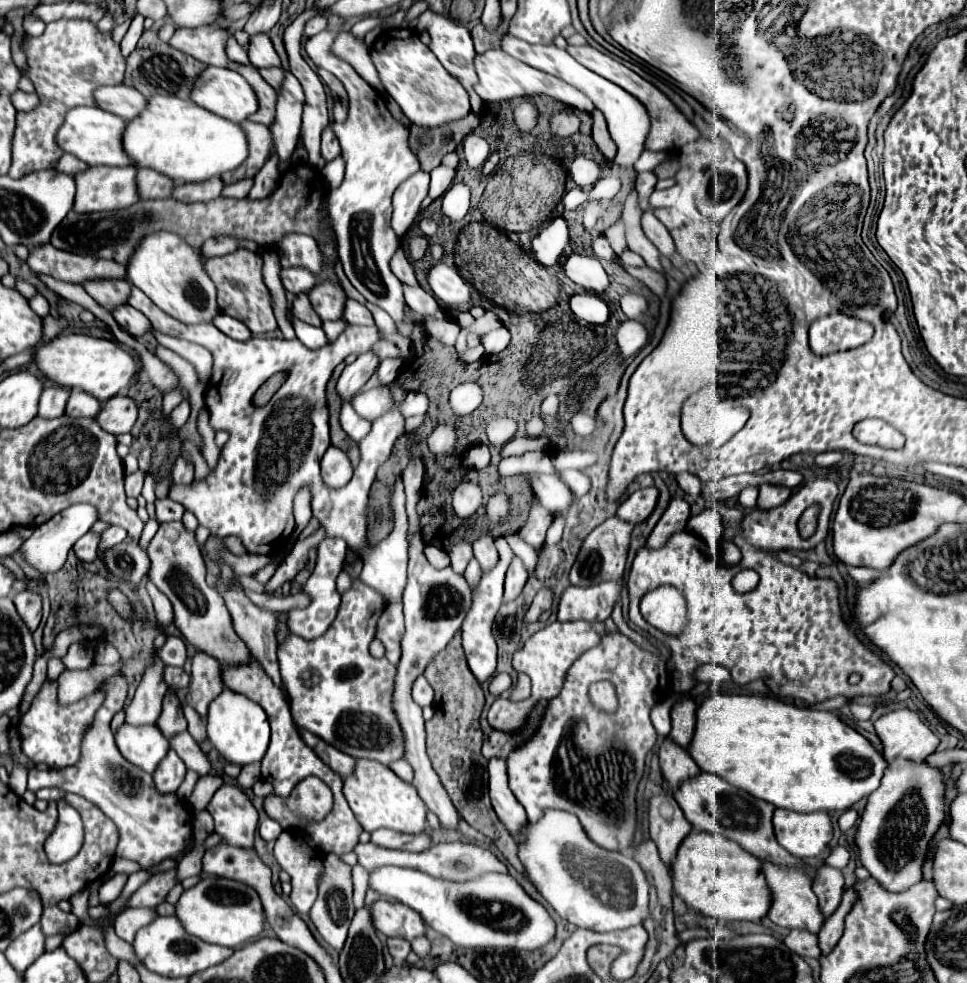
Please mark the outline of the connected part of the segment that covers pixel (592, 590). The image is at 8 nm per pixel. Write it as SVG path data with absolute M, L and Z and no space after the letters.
M623 578L619 582L609 580L603 584L595 584L589 588L569 586L559 602L559 620L581 620L581 616L589 616L587 620L605 620L611 616L615 602L619 600L623 590Z

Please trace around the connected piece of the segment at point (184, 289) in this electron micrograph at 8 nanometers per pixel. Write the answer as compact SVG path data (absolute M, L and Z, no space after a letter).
M155 232L141 240L141 246L133 252L127 264L127 278L131 284L139 286L161 310L167 310L173 318L185 324L211 322L219 314L217 290L213 280L203 270L201 254L185 244L177 234Z

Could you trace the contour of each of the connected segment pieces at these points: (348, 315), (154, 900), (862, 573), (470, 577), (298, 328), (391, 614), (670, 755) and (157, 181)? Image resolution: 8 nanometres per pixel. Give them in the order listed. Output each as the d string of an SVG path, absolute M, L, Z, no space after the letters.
M347 300L343 320L351 322L351 324L361 324L361 326L373 324L373 316L371 316L371 312L367 310L367 306L361 304L361 302L357 302L357 300Z
M167 870L163 874L155 874L149 882L145 882L137 894L133 894L127 900L127 906L133 908L155 908L157 904L161 904L167 896L167 892L175 886L175 870Z
M849 568L849 576L851 576L857 584L867 584L869 580L877 578L877 576L879 576L879 572L869 570L869 568Z
M473 558L469 564L467 564L465 578L467 578L469 586L475 590L475 586L477 586L477 584L479 584L479 580L481 580L481 566L479 566L479 562L477 562L475 558Z
M299 318L293 320L293 326L295 326L295 332L297 332L297 338L307 346L307 348L321 348L327 344L327 336L323 332L323 328L317 328L317 326L311 326Z
M399 604L387 606L377 622L377 638L385 644L385 656L391 664L397 664L401 658L403 626L403 610Z
M669 736L663 738L659 744L659 764L671 790L677 788L683 780L701 772L689 756L689 752L683 750L683 746L675 746L675 742L669 740Z
M141 168L137 172L137 182L139 182L139 198L149 200L149 198L169 198L173 190L173 180L155 172Z

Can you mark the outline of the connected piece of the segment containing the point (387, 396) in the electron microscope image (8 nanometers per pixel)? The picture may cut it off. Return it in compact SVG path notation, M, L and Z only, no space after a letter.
M377 386L377 388L361 390L359 394L355 394L355 398L351 400L351 406L359 416L367 420L375 420L385 412L393 410L395 400L391 398L391 390L387 386Z

